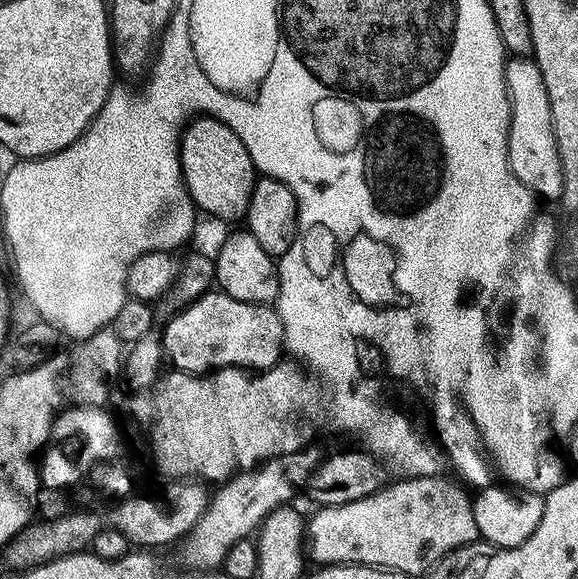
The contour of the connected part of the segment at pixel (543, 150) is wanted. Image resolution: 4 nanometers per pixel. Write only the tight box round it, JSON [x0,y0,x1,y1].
[504,57,562,201]

